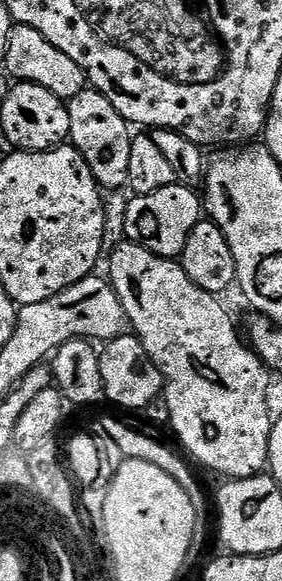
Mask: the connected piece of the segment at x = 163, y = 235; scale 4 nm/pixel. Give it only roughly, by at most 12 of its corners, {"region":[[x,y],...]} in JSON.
{"region":[[185,183],[134,196],[125,239],[181,257],[204,216]]}

